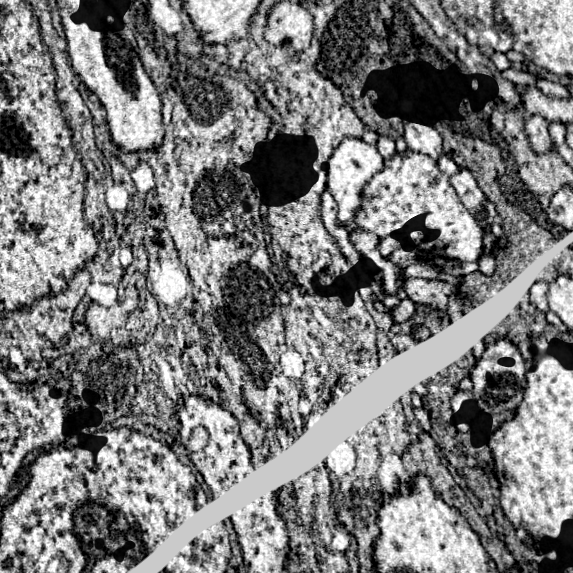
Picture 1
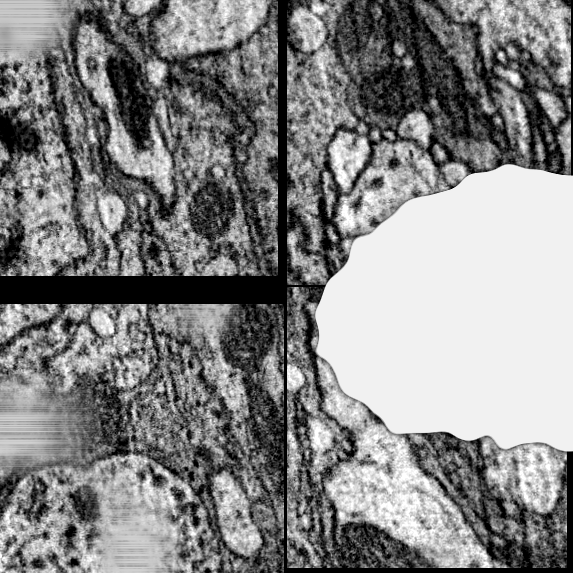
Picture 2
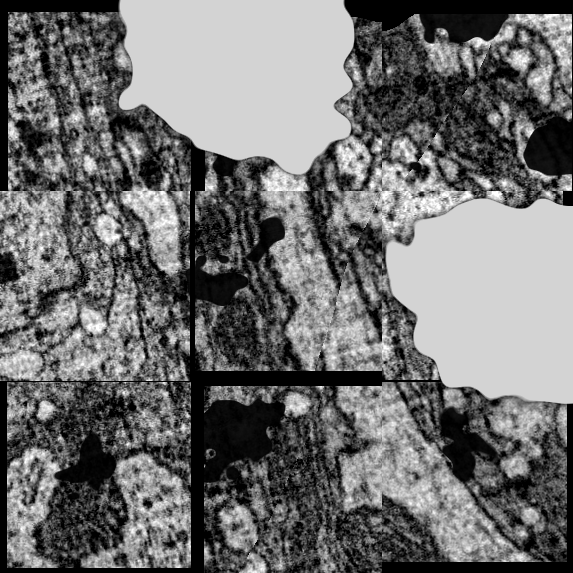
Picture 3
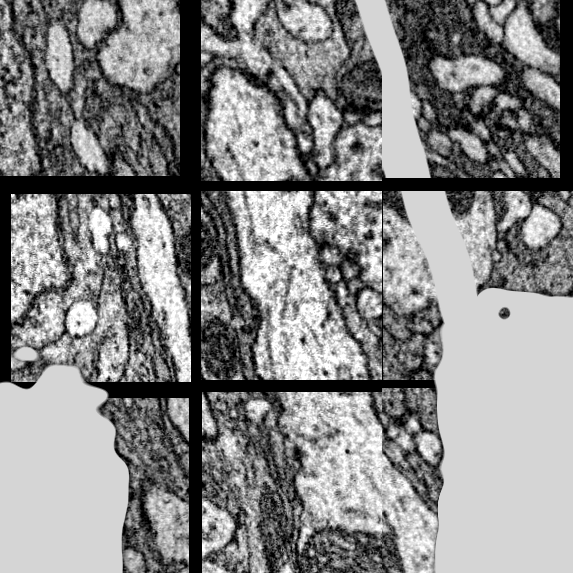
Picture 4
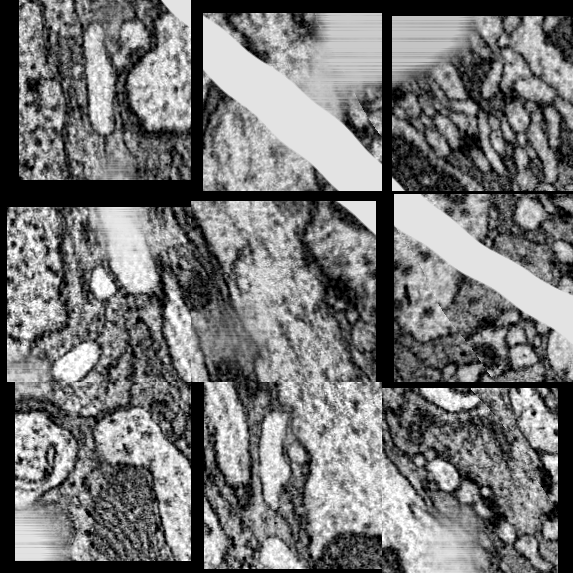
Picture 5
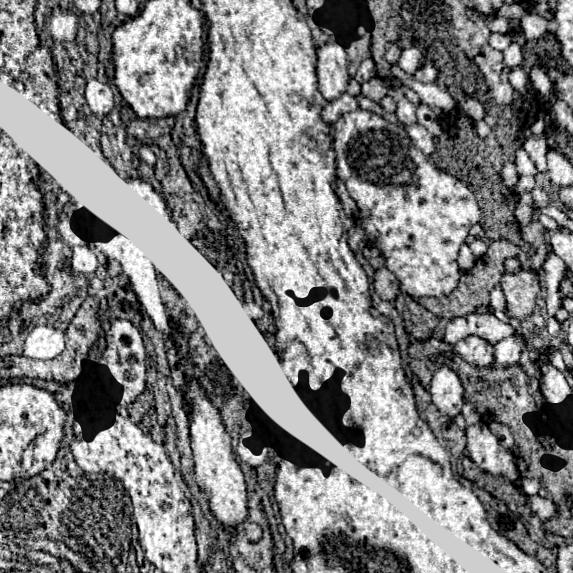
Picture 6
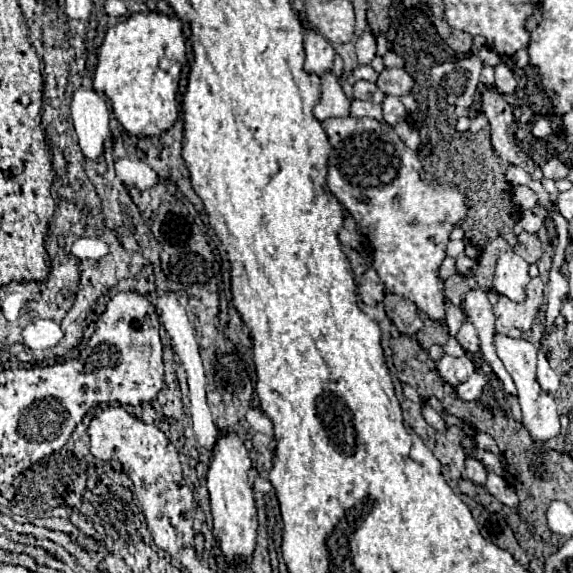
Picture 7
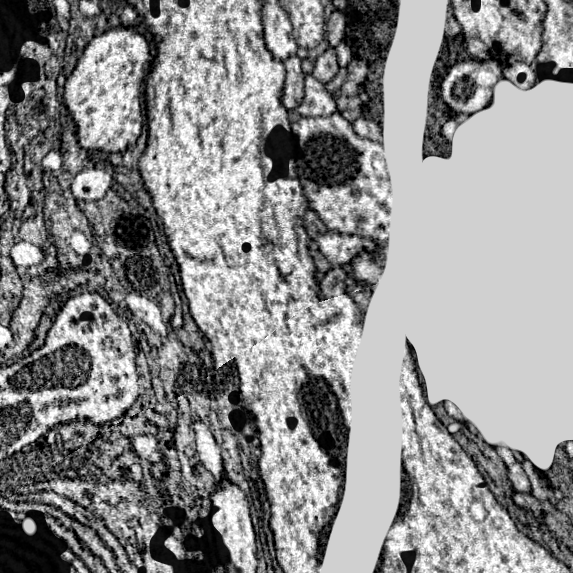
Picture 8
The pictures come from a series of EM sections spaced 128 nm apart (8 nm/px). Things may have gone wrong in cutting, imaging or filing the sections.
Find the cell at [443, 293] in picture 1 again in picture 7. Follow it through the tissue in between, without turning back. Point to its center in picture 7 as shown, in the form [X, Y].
[372, 291]

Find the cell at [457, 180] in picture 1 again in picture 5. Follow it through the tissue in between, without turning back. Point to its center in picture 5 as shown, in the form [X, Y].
[439, 144]

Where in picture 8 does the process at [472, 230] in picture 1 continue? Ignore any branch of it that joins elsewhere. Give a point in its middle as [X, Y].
[348, 177]

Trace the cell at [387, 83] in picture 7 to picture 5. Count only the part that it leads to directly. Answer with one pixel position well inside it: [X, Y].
[448, 79]

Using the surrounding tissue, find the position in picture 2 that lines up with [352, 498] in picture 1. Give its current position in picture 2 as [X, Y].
[335, 480]

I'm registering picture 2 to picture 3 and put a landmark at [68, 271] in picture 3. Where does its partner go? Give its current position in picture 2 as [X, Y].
[67, 249]

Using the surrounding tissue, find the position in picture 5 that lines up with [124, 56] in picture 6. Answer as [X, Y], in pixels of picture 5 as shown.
[128, 79]

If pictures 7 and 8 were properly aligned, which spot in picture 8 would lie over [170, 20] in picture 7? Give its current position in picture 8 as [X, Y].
[147, 24]

